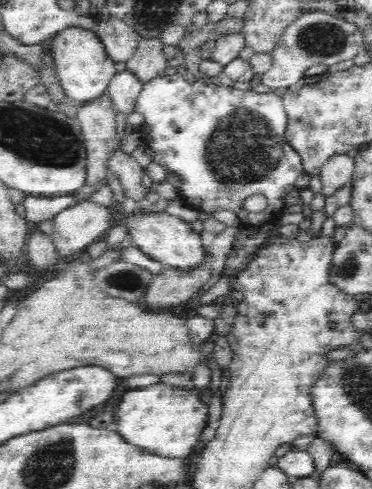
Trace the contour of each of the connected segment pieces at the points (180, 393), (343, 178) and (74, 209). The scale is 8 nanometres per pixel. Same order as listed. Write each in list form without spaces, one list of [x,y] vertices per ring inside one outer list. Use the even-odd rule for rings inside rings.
[[[160,381],[143,389],[125,392],[114,414],[114,422],[119,436],[144,452],[185,459],[194,452],[200,435],[208,426],[208,405],[200,399],[195,388],[184,390]]]
[[[337,154],[330,157],[326,164],[322,165],[319,172],[321,193],[325,197],[332,196],[346,182],[352,181],[354,174],[354,158],[345,154]]]
[[[89,200],[74,203],[59,212],[51,221],[54,247],[58,258],[88,248],[112,228],[113,208]]]

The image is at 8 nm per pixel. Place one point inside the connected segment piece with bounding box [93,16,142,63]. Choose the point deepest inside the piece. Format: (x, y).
(119, 40)

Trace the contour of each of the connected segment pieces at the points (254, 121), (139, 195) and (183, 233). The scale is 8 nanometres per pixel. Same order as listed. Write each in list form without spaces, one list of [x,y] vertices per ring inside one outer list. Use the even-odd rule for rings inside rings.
[[[180,74],[156,76],[150,82],[146,83],[143,85],[143,90],[137,99],[134,109],[134,111],[142,114],[145,119],[138,132],[140,132],[140,136],[142,137],[142,143],[149,146],[150,150],[152,150],[153,161],[160,164],[166,170],[165,181],[170,182],[176,188],[180,198],[188,204],[191,204],[195,209],[208,212],[208,214],[210,212],[216,212],[216,210],[232,210],[238,216],[241,225],[251,224],[252,226],[258,226],[258,224],[265,225],[266,223],[273,223],[278,217],[278,214],[286,208],[284,201],[287,197],[295,195],[295,188],[298,187],[296,180],[303,173],[300,155],[290,146],[290,143],[286,142],[287,114],[283,104],[283,97],[265,89],[242,92],[242,90],[236,90],[233,87],[224,88],[224,86],[214,86],[214,84],[204,84],[204,82],[188,84],[184,78],[180,78]],[[254,194],[264,194],[266,197],[267,207],[264,211],[248,212],[244,209],[246,198],[250,198]]]
[[[122,147],[114,152],[106,161],[108,174],[113,174],[121,182],[124,195],[134,202],[145,201],[148,188],[142,186],[142,168],[130,153],[124,152]]]
[[[138,212],[126,216],[126,228],[131,242],[148,255],[154,262],[161,264],[161,270],[177,268],[190,270],[206,260],[206,246],[202,234],[192,229],[190,223],[170,216],[166,212]]]

